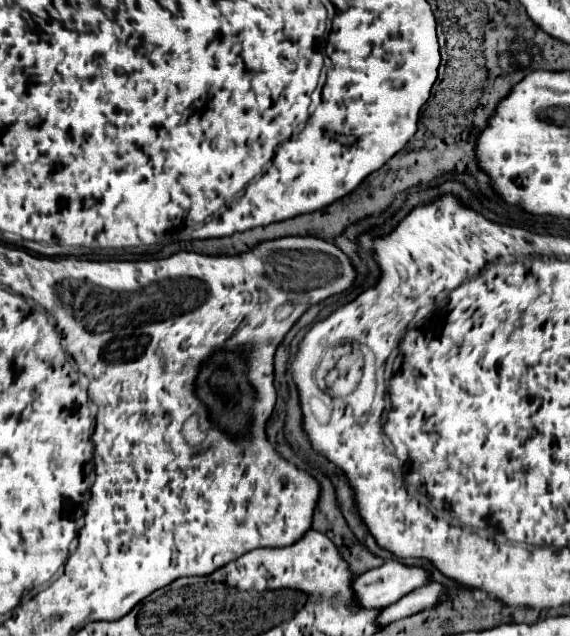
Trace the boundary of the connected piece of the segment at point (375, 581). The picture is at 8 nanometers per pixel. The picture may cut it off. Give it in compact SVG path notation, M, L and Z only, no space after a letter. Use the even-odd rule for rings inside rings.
M392 559L356 577L354 591L362 607L388 607L406 593L424 587L430 575L432 573L424 567L410 567Z

